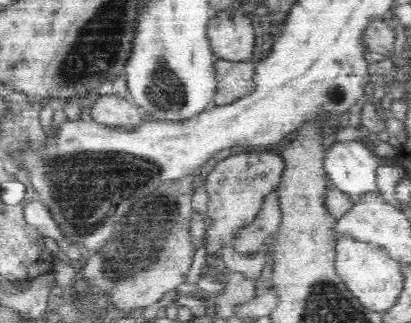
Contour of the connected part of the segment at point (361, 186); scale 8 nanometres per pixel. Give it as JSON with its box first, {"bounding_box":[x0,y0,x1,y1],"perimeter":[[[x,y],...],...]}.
{"bounding_box":[324,140,379,205],"perimeter":[[[355,140],[349,141],[349,144],[330,146],[324,158],[324,170],[331,177],[332,188],[344,192],[355,205],[361,202],[367,192],[379,192],[376,184],[379,165],[378,157],[365,145],[355,144]]]}

